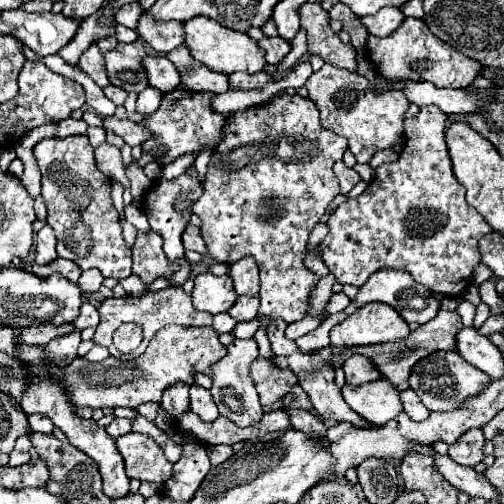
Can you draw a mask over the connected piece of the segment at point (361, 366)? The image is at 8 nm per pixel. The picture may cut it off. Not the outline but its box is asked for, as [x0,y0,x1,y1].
[342,354,382,386]

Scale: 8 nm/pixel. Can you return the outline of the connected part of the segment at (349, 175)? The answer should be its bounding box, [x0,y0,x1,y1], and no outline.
[334,162,360,194]

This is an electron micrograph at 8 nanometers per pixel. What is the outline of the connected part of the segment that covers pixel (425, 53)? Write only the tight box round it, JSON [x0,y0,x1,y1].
[368,18,484,88]

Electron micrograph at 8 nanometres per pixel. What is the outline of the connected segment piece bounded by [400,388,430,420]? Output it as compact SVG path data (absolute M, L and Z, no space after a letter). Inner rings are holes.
M410 388L400 392L400 398L402 398L402 404L404 404L404 412L412 420L424 420L426 416L430 416L430 410L420 402L420 398Z

